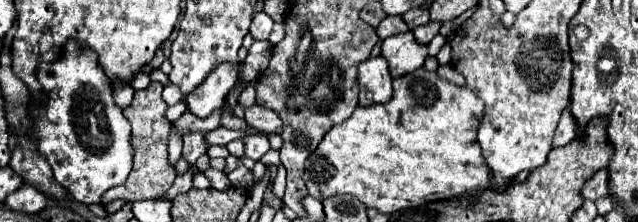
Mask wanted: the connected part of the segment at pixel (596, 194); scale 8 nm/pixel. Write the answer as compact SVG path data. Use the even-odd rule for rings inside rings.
M598 170L588 182L586 188L582 188L582 194L586 200L598 200L602 196L608 196L608 172Z

